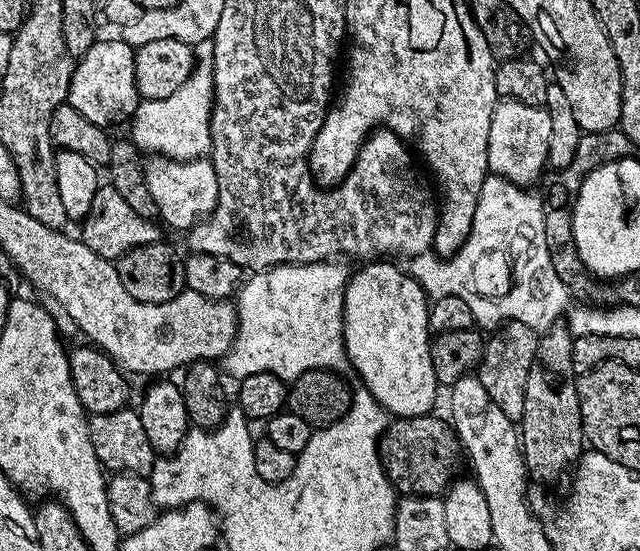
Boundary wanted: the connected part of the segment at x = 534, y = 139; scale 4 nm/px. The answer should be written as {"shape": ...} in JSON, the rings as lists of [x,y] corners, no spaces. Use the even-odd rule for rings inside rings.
{"shape":[[[502,99],[494,108],[492,124],[489,126],[489,148],[487,168],[492,175],[503,177],[521,187],[530,187],[547,166],[549,131],[553,120],[549,120],[546,107],[521,104],[520,101]]]}

